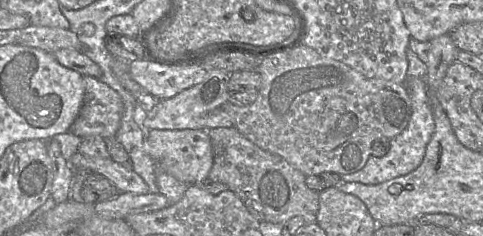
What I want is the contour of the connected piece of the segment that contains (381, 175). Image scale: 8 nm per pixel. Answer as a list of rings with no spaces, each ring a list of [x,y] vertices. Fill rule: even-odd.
[[[408,77],[404,83],[406,86],[412,105],[412,114],[407,127],[397,136],[391,139],[388,153],[382,157],[371,155],[365,166],[359,171],[340,175],[342,182],[359,182],[367,185],[380,184],[399,176],[409,174],[422,163],[426,146],[429,143],[434,130],[435,122],[427,94],[427,79]]]

